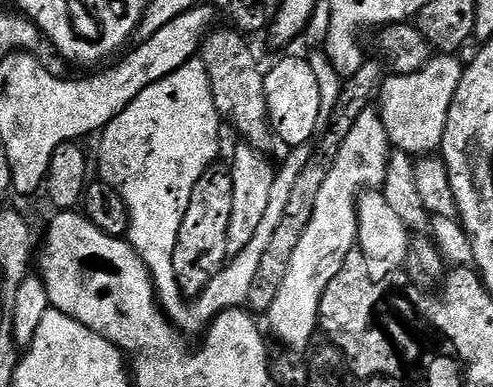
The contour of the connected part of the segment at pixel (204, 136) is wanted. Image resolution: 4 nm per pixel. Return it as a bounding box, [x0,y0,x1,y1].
[99,59,232,335]

